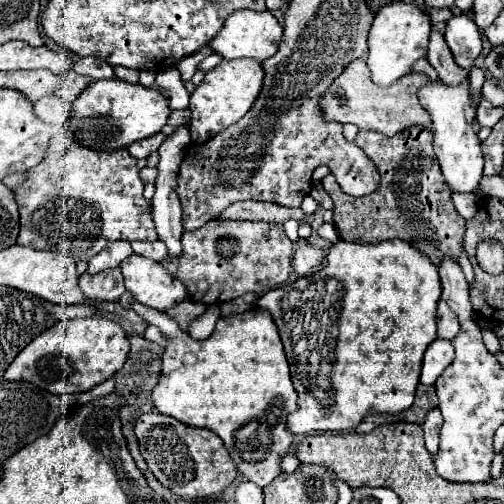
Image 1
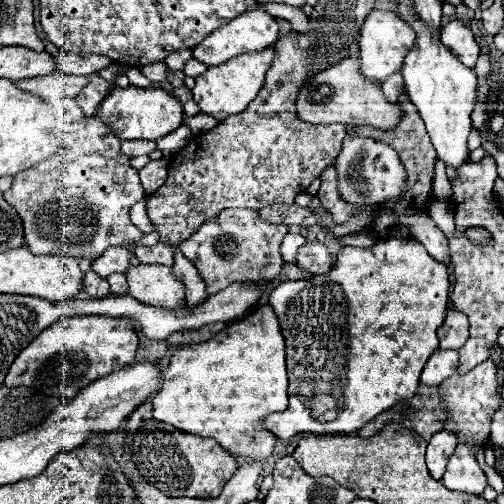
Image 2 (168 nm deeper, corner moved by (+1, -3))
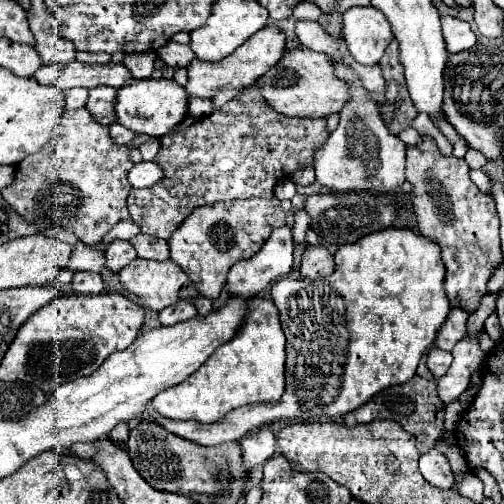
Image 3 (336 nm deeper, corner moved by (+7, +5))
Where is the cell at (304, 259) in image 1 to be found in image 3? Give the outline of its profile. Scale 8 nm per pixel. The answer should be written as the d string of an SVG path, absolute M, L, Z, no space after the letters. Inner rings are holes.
M309 246L301 258L301 278L321 278L335 272L333 256L323 246Z

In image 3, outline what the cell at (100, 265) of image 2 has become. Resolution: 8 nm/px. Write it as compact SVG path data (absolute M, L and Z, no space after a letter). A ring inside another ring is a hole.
M113 240L107 250L105 250L105 258L107 258L107 268L111 272L119 272L121 268L125 268L131 260L137 258L135 248L127 242L127 240Z

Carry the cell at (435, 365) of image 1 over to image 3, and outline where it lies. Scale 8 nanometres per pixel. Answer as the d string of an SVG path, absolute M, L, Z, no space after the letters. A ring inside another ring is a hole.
M433 348L429 354L427 354L427 366L431 370L431 374L439 380L441 376L445 376L445 372L449 370L451 366L451 352L445 352L445 350L439 350L439 348Z

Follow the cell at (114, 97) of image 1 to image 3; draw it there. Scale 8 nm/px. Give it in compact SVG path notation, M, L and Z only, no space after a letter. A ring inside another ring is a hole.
M133 80L131 84L119 88L117 96L117 122L131 132L147 134L147 136L167 136L171 130L175 130L187 116L187 102L189 96L183 86L179 86L175 80Z

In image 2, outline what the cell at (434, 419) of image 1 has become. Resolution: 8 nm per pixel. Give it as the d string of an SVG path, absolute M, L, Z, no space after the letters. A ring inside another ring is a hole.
M447 430L435 432L435 436L429 440L427 468L435 480L441 480L447 466L447 458L453 454L453 448L455 448L455 436Z

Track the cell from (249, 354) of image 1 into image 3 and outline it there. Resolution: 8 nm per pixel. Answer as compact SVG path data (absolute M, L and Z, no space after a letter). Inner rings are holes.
M265 298L249 300L245 324L233 340L219 346L213 356L185 382L159 392L151 406L165 418L197 420L203 424L221 420L227 412L265 400L279 400L285 392L285 334L277 306Z

